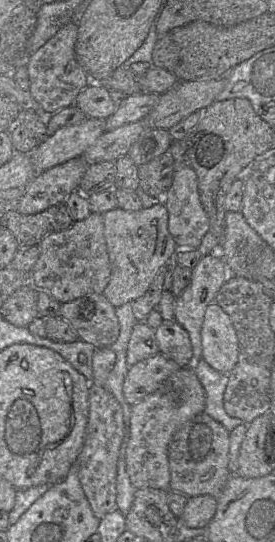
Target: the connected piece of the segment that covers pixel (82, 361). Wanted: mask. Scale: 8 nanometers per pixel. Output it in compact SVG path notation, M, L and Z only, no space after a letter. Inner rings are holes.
M36 340L38 345L54 350L69 362L79 373L88 381L92 381L92 357L96 348L85 341L77 340L75 342L56 342L46 340Z

